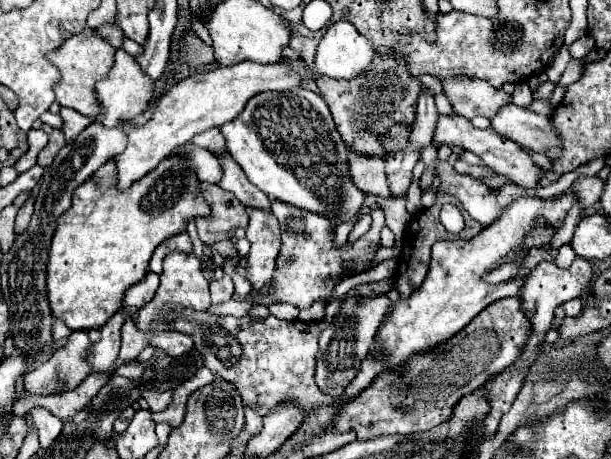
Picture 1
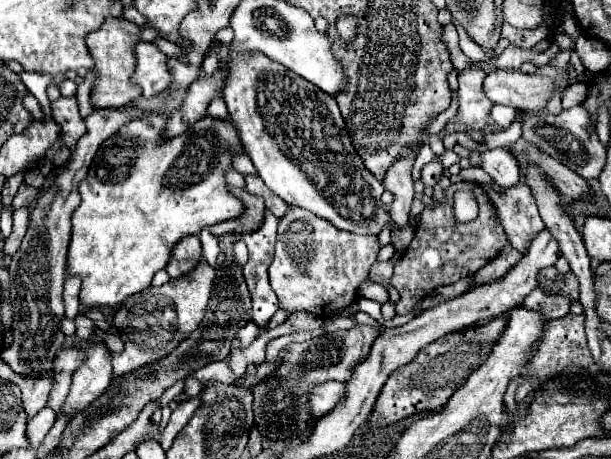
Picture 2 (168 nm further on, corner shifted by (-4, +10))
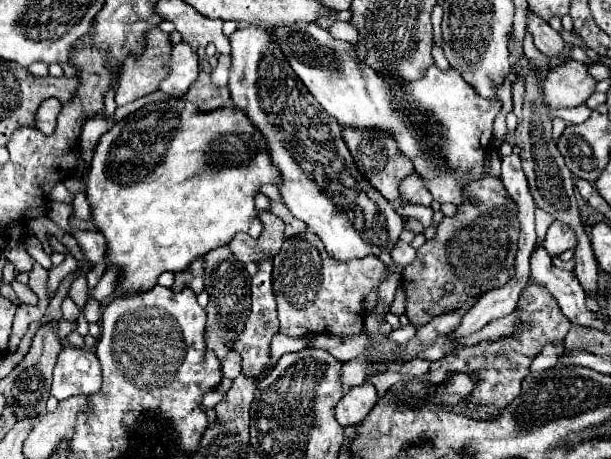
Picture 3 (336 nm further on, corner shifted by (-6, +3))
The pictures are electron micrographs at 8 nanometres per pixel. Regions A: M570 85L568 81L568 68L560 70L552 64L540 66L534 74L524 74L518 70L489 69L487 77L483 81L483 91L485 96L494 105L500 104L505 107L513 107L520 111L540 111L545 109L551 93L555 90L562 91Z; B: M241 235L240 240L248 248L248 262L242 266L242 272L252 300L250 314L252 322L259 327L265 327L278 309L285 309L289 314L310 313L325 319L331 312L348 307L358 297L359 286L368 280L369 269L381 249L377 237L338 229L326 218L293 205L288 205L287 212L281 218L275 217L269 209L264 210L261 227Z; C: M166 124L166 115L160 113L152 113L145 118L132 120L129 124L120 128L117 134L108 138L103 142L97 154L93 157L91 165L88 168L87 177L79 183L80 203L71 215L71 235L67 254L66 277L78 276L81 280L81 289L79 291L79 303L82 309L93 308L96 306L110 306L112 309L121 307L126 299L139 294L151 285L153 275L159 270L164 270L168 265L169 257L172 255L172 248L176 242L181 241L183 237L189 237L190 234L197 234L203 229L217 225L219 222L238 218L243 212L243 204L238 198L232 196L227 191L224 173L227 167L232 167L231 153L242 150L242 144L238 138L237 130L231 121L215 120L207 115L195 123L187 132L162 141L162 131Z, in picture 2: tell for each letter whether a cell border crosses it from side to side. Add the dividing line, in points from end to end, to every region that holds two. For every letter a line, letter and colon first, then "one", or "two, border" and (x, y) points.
A: one
B: two, border (280, 218), (277, 224), (272, 260), (267, 269), (269, 285), (276, 295), (280, 308)
C: one

